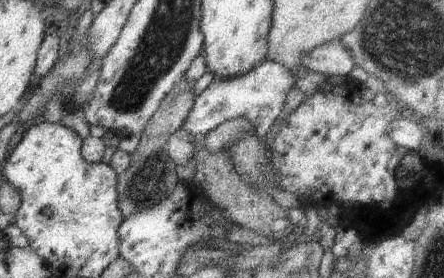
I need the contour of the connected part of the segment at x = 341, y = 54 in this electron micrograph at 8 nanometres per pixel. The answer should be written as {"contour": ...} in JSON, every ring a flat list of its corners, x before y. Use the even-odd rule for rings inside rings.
{"contour":[[339,41,322,43,310,51,302,61,304,72,315,71,330,75,345,75,351,73,354,59,347,48,340,45]]}

